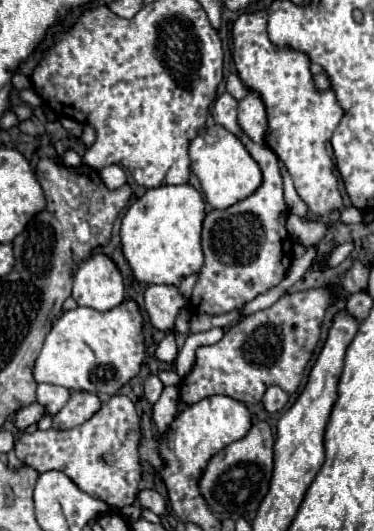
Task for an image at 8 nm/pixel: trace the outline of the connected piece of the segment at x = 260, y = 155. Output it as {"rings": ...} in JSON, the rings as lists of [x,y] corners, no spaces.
{"rings":[[[222,92],[214,102],[212,116],[216,124],[222,124],[244,142],[252,158],[262,168],[264,180],[250,198],[226,210],[212,210],[210,214],[206,214],[202,228],[204,266],[190,298],[190,306],[196,314],[226,314],[242,308],[258,294],[278,286],[292,264],[292,238],[286,232],[288,208],[284,202],[278,158],[270,148],[266,148],[264,144],[256,144],[242,134],[236,120],[236,108],[238,100],[230,92]]]}

